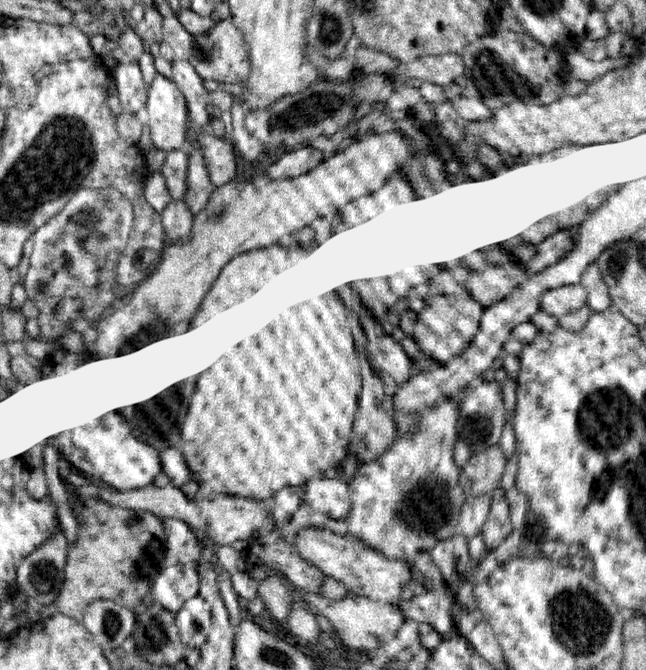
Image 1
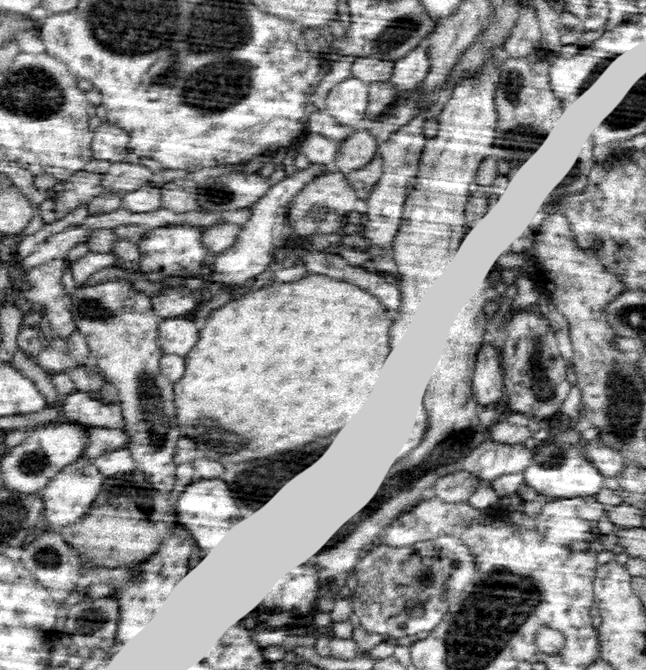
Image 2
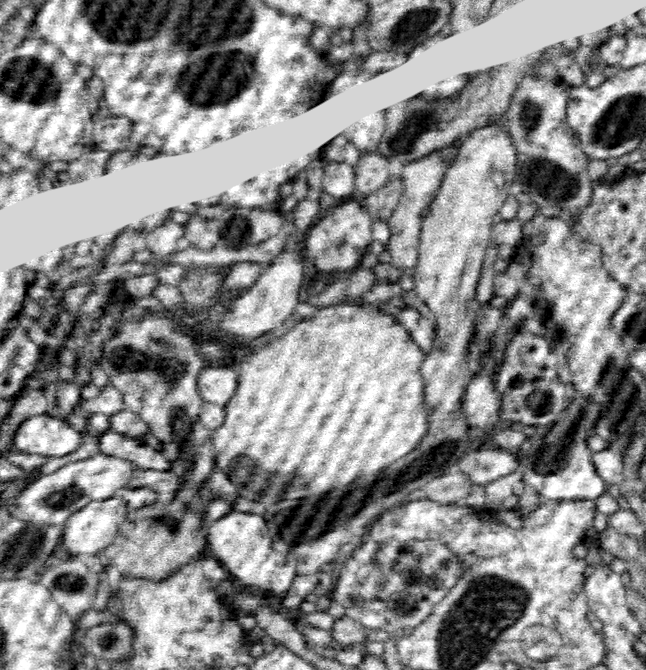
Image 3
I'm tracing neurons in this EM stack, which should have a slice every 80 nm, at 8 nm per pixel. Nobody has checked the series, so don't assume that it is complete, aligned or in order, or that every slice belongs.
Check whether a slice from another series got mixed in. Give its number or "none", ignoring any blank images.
none

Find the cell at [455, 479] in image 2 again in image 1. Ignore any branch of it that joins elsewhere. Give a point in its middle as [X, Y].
[177, 217]

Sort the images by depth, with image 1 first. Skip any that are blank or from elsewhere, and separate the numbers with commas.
1, 2, 3

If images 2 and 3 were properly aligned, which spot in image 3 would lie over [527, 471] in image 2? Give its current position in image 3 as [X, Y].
[520, 478]

